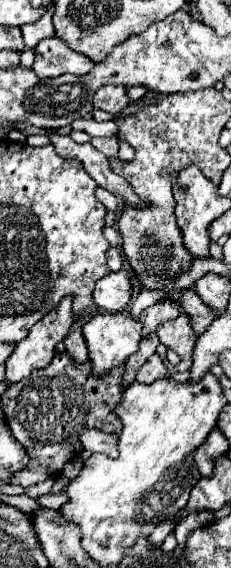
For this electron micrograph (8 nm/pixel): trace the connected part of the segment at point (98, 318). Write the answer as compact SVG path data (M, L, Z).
M128 311L120 313L98 313L94 315L84 327L84 337L90 351L90 361L94 365L94 375L102 377L112 367L124 363L132 353L138 351L138 343L142 339L142 323L138 319L132 319Z

